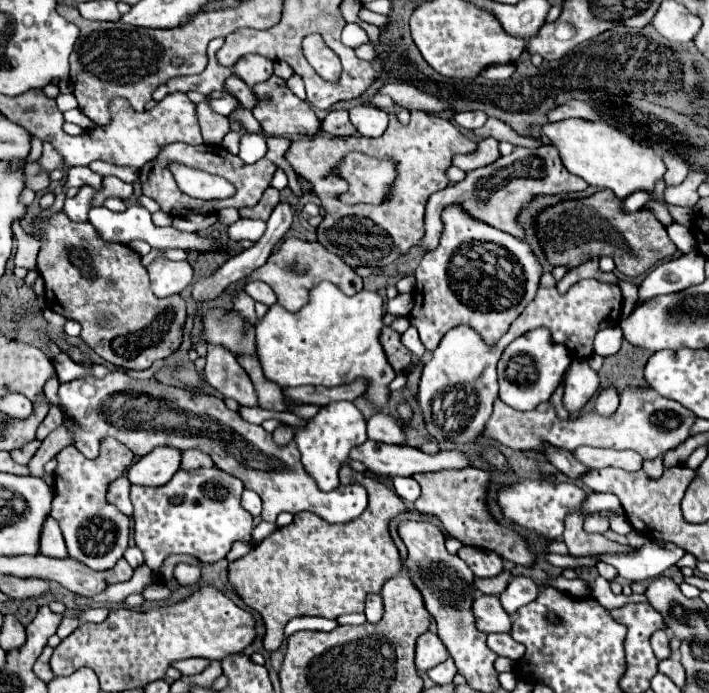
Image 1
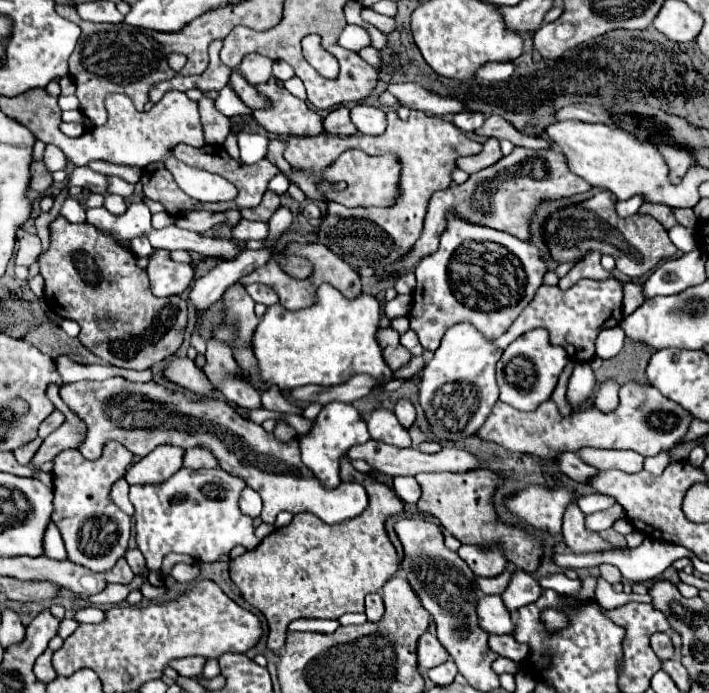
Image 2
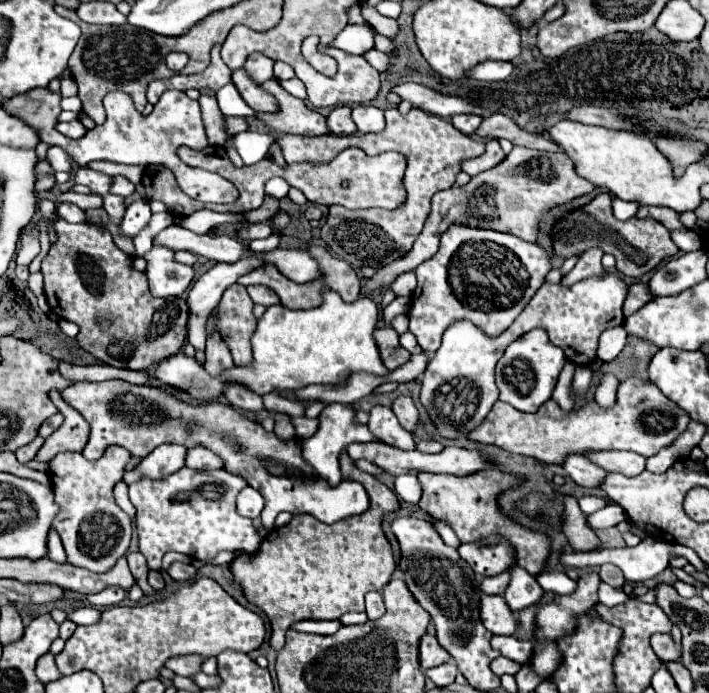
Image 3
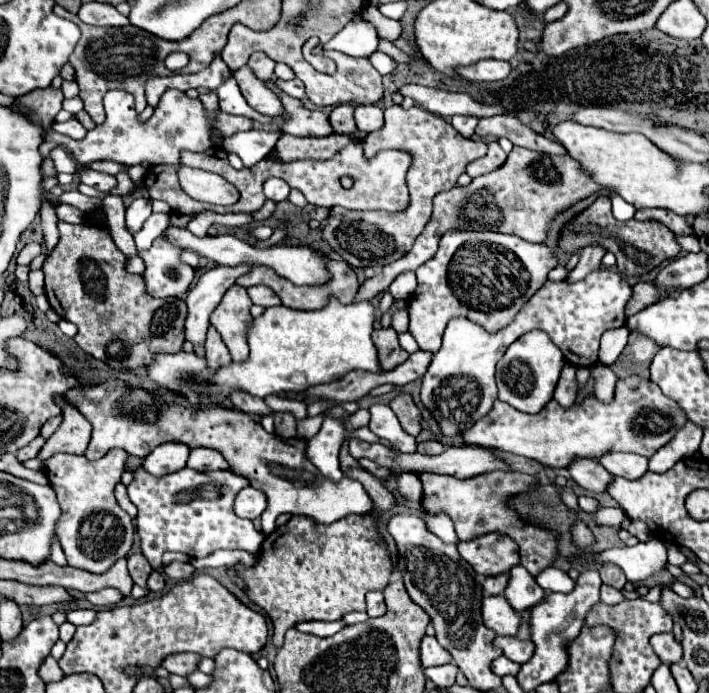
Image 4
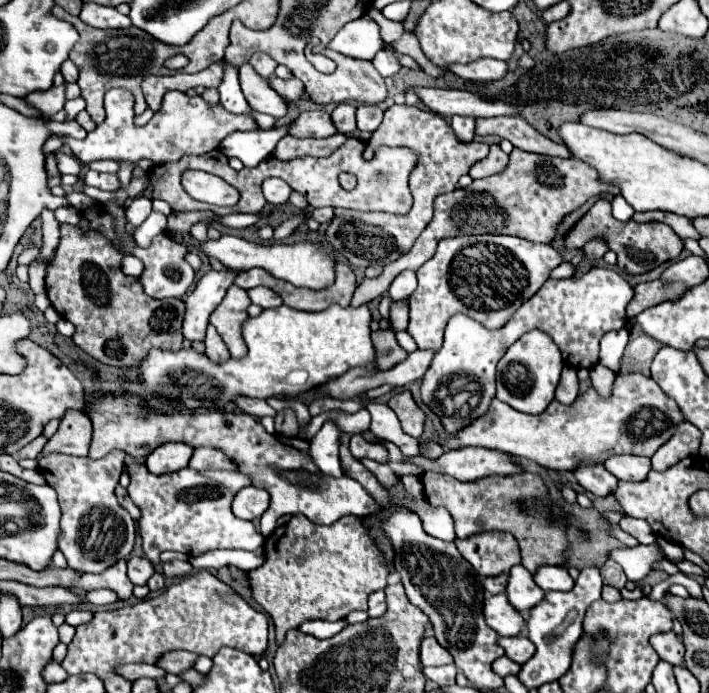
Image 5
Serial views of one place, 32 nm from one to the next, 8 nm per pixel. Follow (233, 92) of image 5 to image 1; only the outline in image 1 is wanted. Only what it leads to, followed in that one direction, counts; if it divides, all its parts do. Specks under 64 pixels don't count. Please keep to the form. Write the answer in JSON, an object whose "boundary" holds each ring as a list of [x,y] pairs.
{"boundary":[[[224,92],[224,96],[220,96],[220,98],[208,96],[206,102],[210,104],[210,108],[212,108],[216,114],[222,114],[222,116],[228,116],[228,114],[238,106],[238,100],[232,98],[232,96],[226,94],[226,92]]]}

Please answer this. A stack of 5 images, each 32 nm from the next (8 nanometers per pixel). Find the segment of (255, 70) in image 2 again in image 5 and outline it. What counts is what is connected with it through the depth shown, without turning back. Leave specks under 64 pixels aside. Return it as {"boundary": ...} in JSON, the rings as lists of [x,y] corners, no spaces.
{"boundary":[[[256,52],[252,58],[250,58],[250,64],[254,66],[254,70],[262,76],[262,78],[270,78],[274,74],[274,68],[278,66],[268,54],[262,54],[262,52]]]}

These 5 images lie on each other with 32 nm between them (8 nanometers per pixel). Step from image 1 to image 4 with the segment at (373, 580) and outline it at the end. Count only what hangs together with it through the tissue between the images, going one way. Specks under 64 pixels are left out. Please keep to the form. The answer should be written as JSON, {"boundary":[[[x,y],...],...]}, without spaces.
{"boundary":[[[348,446],[340,450],[340,468],[346,478],[358,480],[366,492],[370,492],[370,498],[374,502],[372,512],[364,516],[350,516],[342,518],[330,526],[318,524],[310,516],[292,516],[288,524],[276,528],[272,534],[268,534],[262,542],[262,548],[258,552],[258,562],[254,566],[244,566],[236,564],[236,574],[246,586],[248,598],[258,604],[274,622],[274,646],[282,648],[284,644],[284,634],[288,628],[292,628],[298,622],[304,620],[340,620],[346,612],[362,612],[366,610],[364,596],[370,590],[384,590],[390,574],[392,574],[392,560],[386,542],[382,540],[378,532],[378,514],[382,510],[392,510],[396,506],[394,494],[372,474],[362,470],[354,458],[348,454]]]}

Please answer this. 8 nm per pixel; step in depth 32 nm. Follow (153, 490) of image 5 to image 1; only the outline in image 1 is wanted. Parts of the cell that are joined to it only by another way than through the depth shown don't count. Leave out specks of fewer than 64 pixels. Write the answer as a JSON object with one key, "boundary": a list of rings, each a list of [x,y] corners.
{"boundary":[[[198,468],[198,470],[178,470],[174,478],[160,486],[160,488],[144,488],[144,486],[132,486],[130,498],[134,506],[134,540],[136,546],[144,554],[144,562],[156,572],[162,562],[170,554],[192,554],[200,562],[218,562],[226,558],[232,542],[236,540],[250,540],[250,532],[254,528],[252,514],[242,508],[240,496],[242,496],[242,482],[218,468]]]}

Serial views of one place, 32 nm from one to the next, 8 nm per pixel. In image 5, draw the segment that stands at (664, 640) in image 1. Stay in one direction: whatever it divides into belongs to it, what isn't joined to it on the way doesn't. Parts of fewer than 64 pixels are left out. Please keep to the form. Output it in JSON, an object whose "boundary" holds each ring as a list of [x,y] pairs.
{"boundary":[[[664,632],[664,634],[654,634],[654,638],[650,638],[652,648],[656,650],[656,654],[670,662],[670,664],[682,664],[684,658],[684,646],[682,640],[674,634],[674,632]]]}

